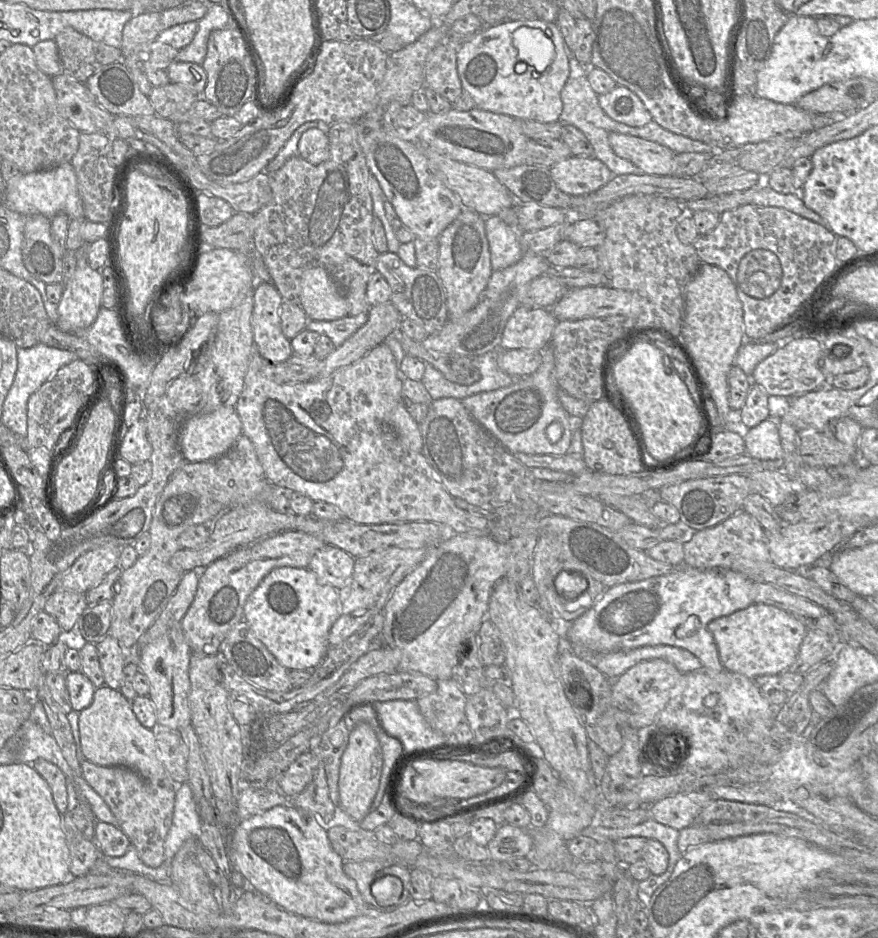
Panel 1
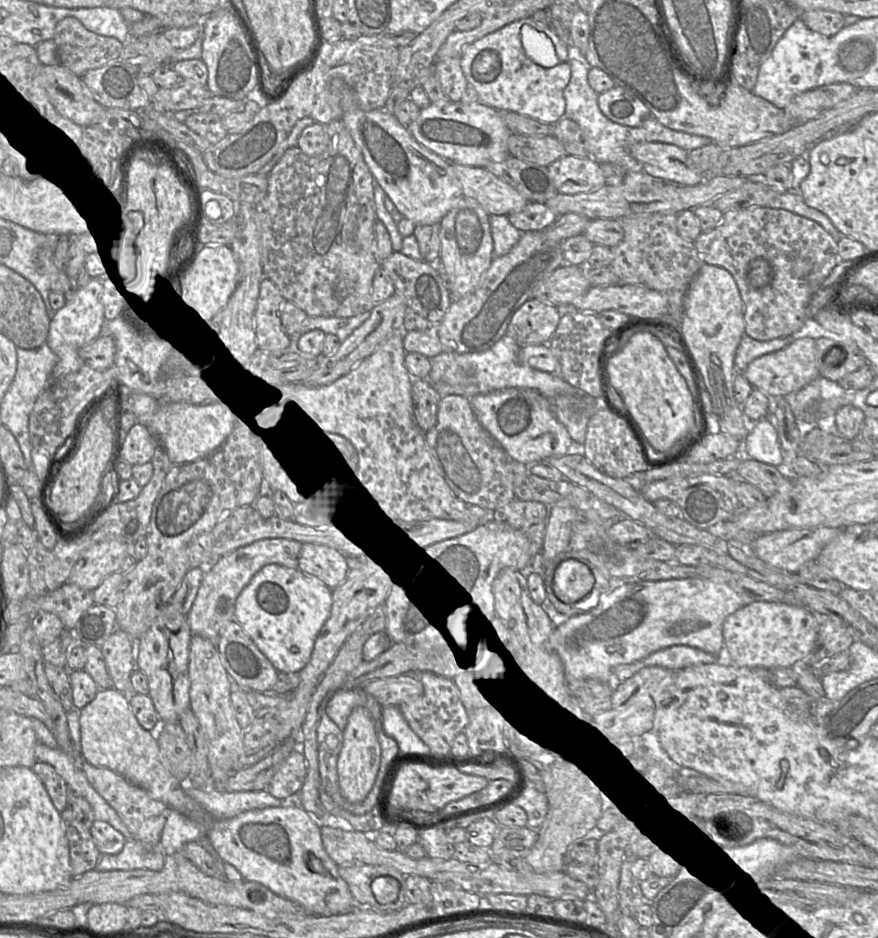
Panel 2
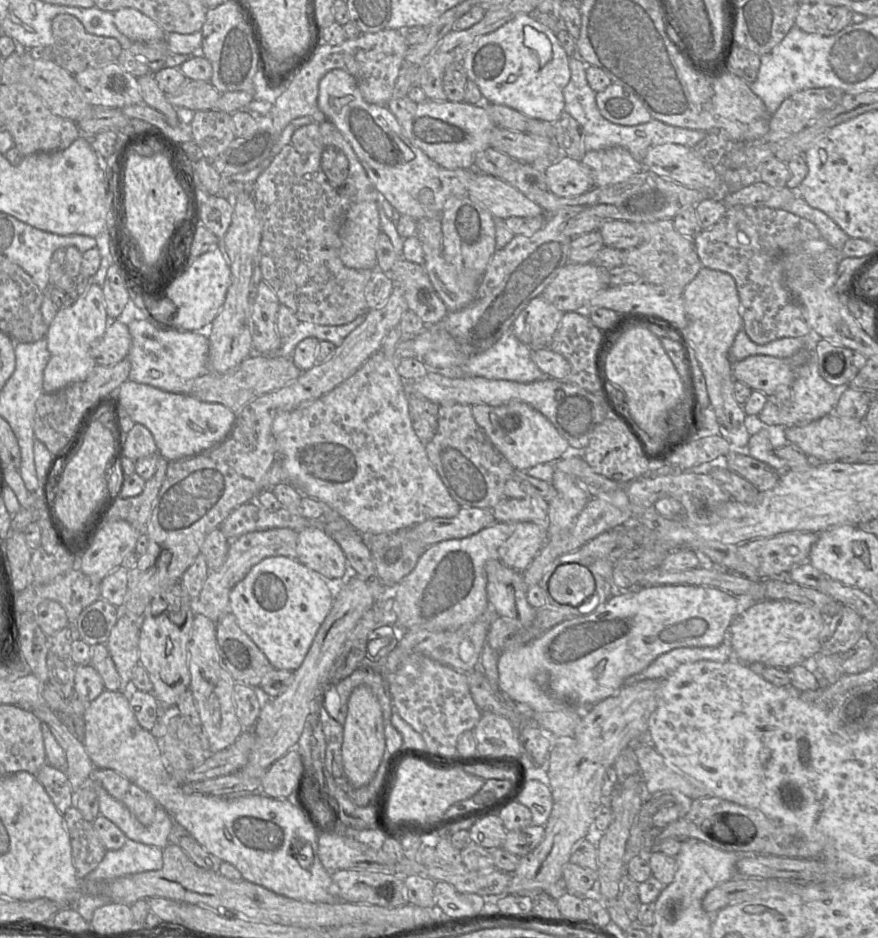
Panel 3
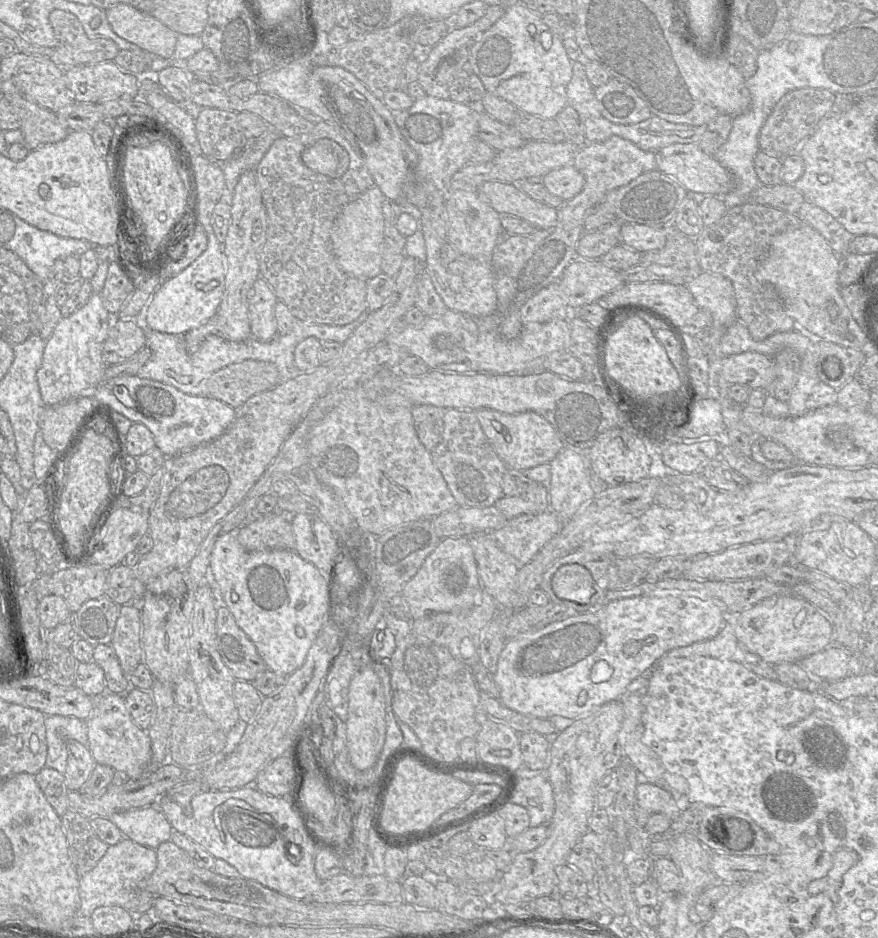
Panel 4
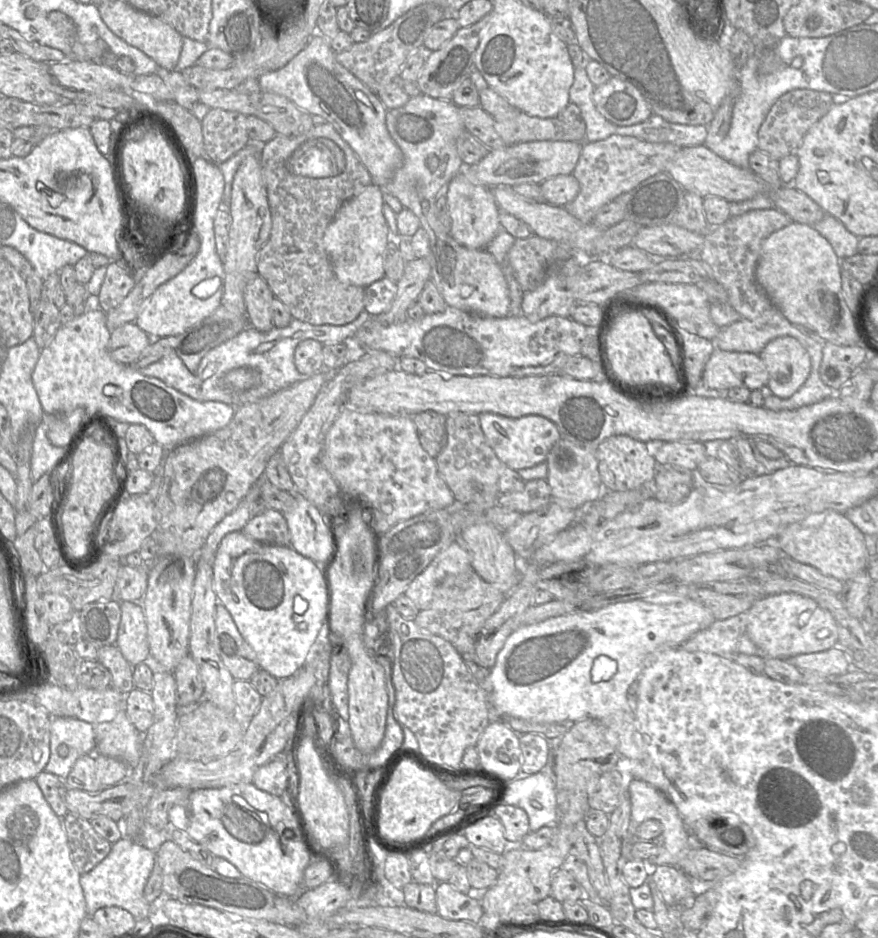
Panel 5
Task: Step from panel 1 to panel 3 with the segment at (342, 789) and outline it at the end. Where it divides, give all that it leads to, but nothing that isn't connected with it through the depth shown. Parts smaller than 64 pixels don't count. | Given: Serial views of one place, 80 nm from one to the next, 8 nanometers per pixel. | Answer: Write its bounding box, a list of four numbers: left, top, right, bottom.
[342,685,386,789]

